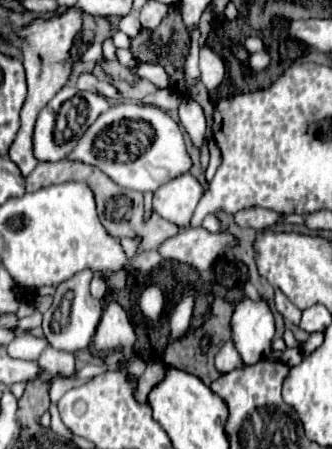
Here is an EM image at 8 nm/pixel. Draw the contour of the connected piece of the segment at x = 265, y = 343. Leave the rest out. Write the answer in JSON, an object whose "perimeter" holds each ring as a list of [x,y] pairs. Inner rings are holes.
{"perimeter":[[[243,298],[233,310],[231,328],[245,366],[253,366],[269,356],[275,322],[265,300],[253,302],[251,298]]]}

